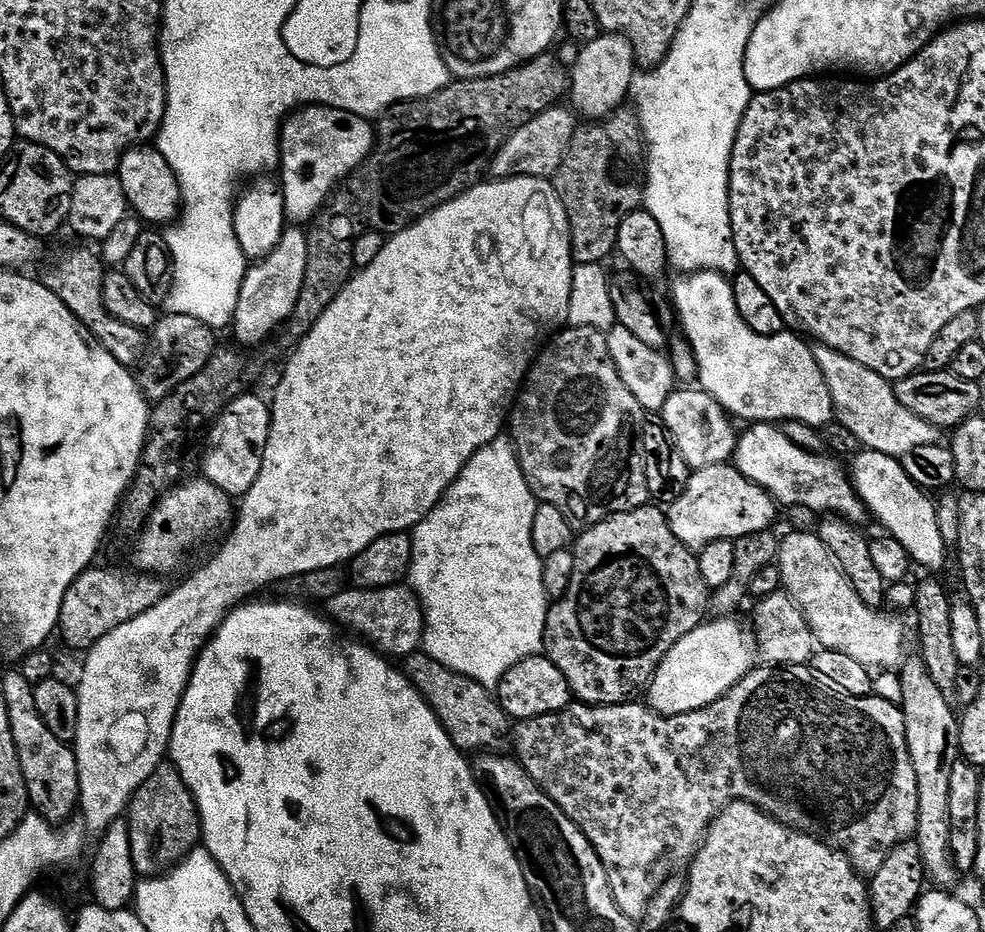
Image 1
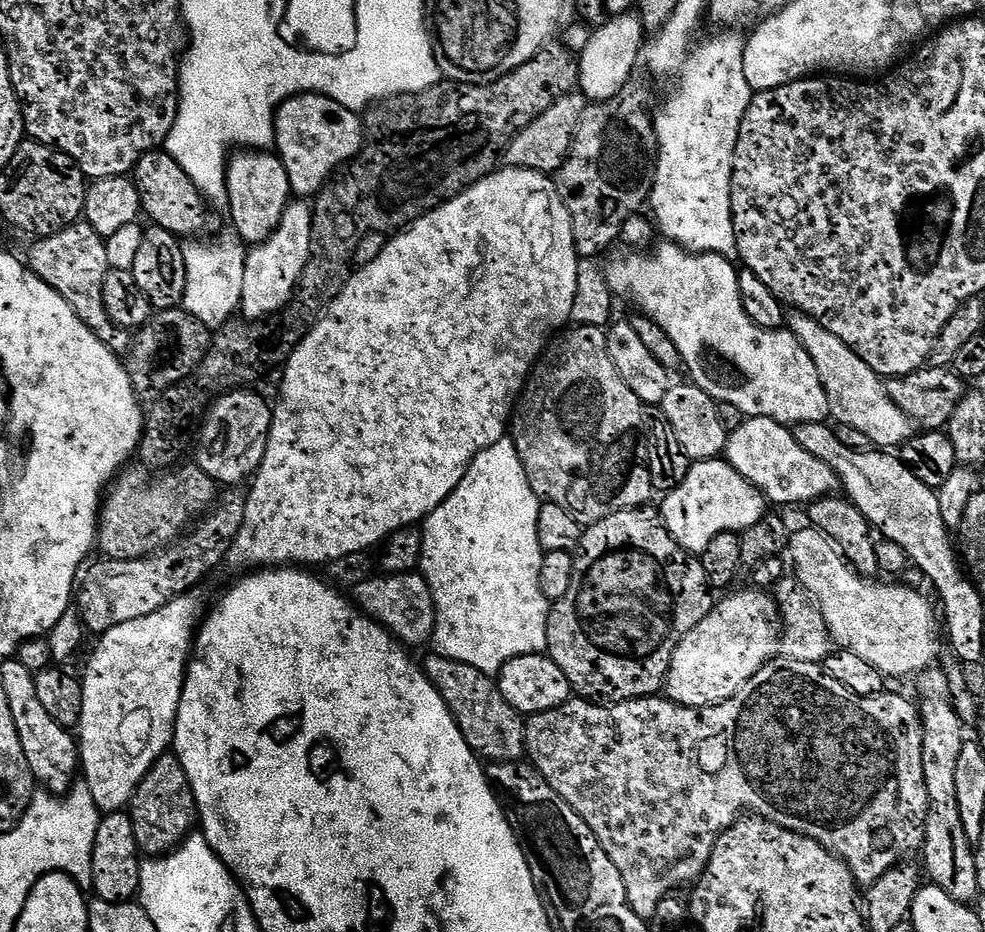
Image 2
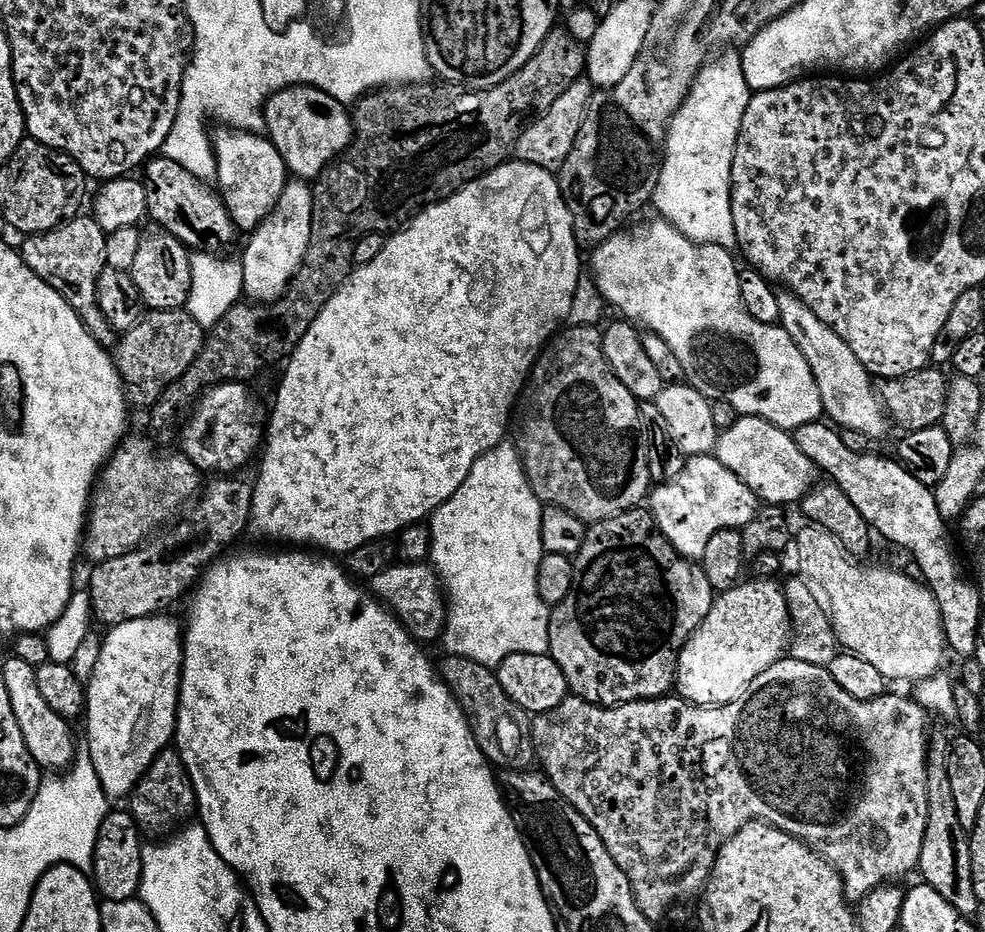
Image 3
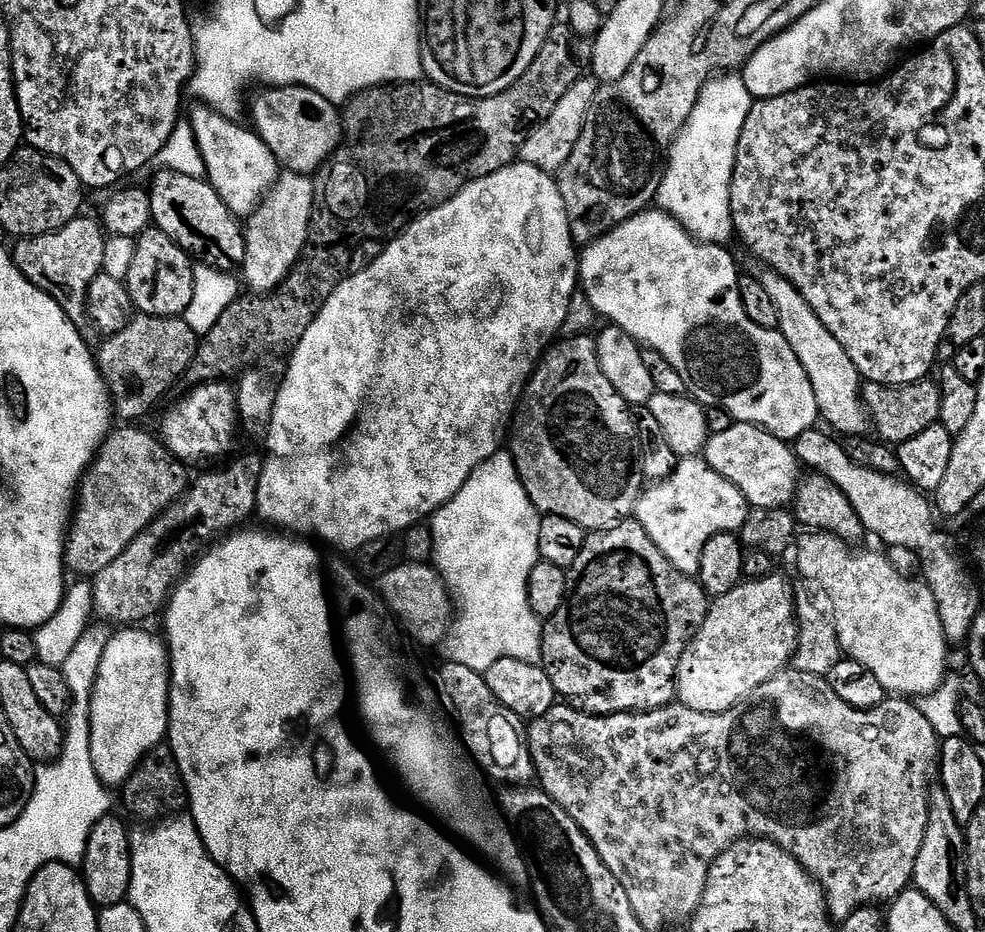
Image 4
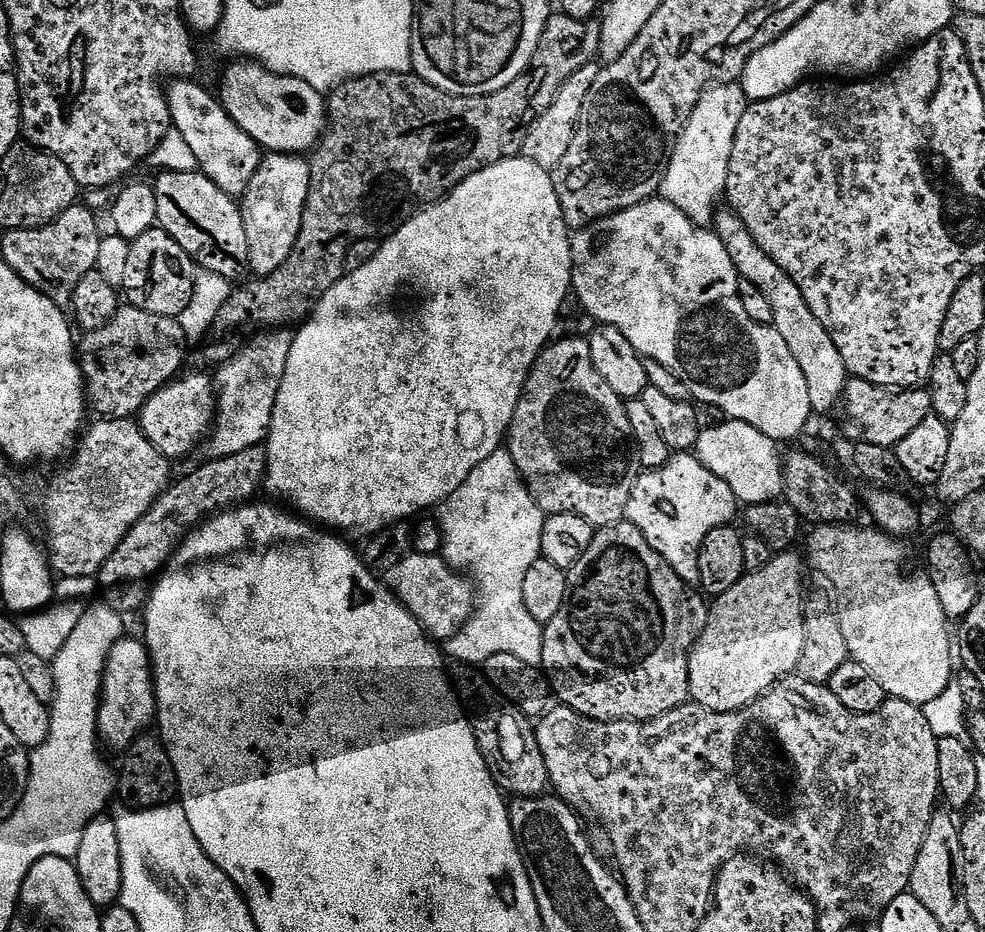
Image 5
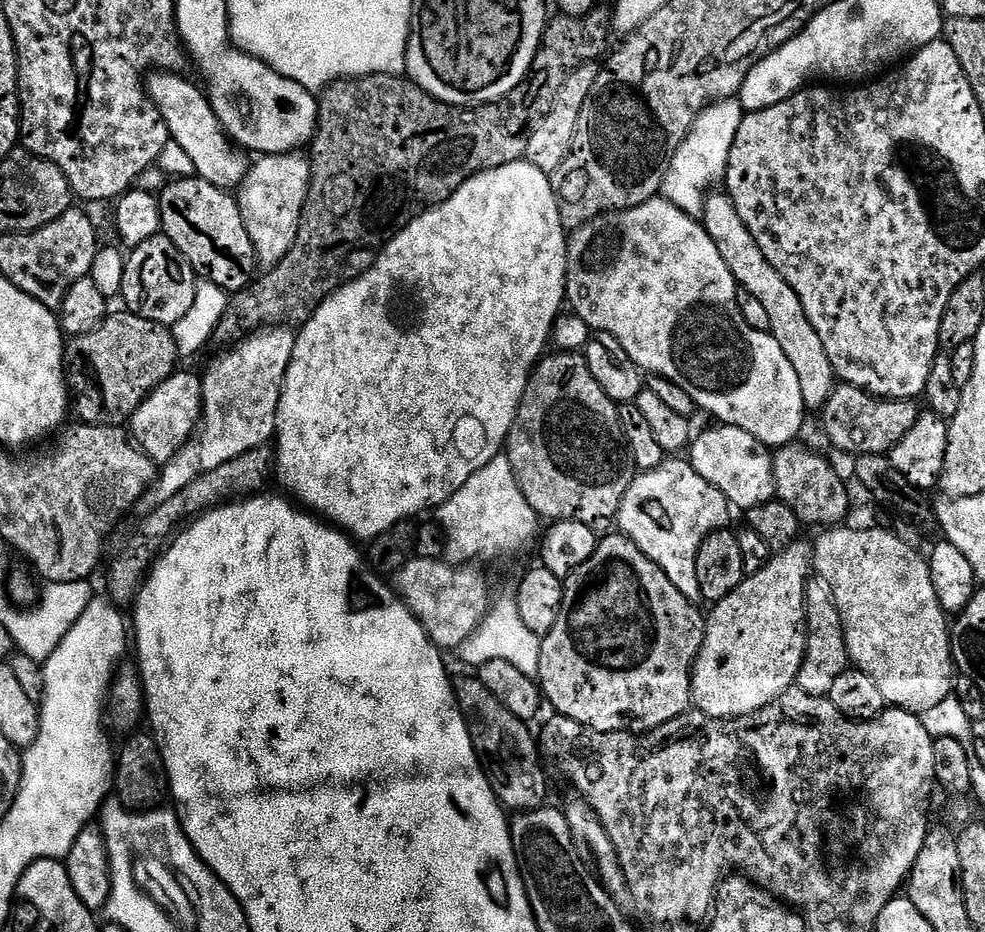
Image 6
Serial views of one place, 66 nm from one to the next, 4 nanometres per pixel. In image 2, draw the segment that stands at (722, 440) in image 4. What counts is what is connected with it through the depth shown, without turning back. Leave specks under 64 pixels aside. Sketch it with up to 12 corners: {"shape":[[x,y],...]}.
{"shape":[[785,425],[731,429],[726,459],[771,503],[807,506],[841,487]]}

